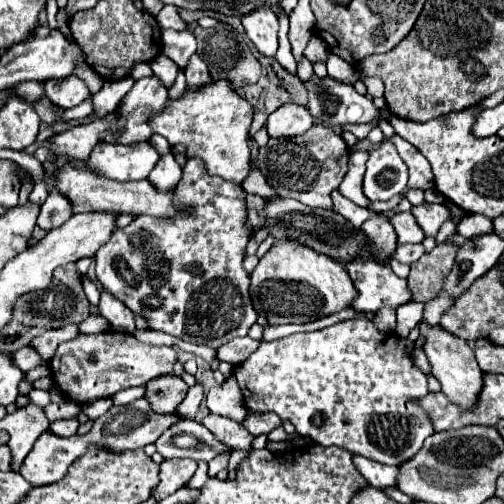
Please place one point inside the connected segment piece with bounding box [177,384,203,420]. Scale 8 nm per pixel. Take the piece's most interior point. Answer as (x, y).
(188, 408)

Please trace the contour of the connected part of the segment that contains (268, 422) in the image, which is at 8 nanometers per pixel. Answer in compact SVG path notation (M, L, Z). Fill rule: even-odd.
M255 414L255 416L249 416L243 426L253 434L253 436L259 436L259 434L269 434L273 428L279 428L283 426L281 418L277 414Z

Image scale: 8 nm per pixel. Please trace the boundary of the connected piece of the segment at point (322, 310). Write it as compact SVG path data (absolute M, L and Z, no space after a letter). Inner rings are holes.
M275 242L251 274L253 306L257 314L263 314L269 320L271 326L319 320L349 308L355 296L357 290L353 288L353 282L341 264L297 242Z

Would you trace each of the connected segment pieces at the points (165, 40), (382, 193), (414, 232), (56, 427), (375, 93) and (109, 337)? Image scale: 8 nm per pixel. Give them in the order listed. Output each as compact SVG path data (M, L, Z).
M163 30L161 34L161 44L163 44L163 54L169 56L181 70L185 70L185 64L197 50L195 36L189 30L175 32L175 30Z
M385 140L369 154L367 172L363 178L365 196L375 202L387 202L407 188L407 166L397 154L395 146Z
M407 212L407 214L393 214L389 218L389 222L393 224L393 230L397 234L397 244L423 242L423 230L419 228L419 224L415 222L415 216L411 212Z
M57 420L51 424L49 432L55 434L55 436L61 436L61 438L67 438L67 436L73 436L79 428L79 422L77 420Z
M363 76L361 80L363 80L363 84L367 86L367 92L369 92L372 97L384 96L384 84L379 78Z
M101 332L101 334L79 334L77 338L63 342L57 354L51 358L51 376L61 392L79 404L87 404L97 398L111 398L115 392L143 386L149 380L165 374L173 374L177 364L177 352L169 346L149 346L139 342L133 334L125 332Z

